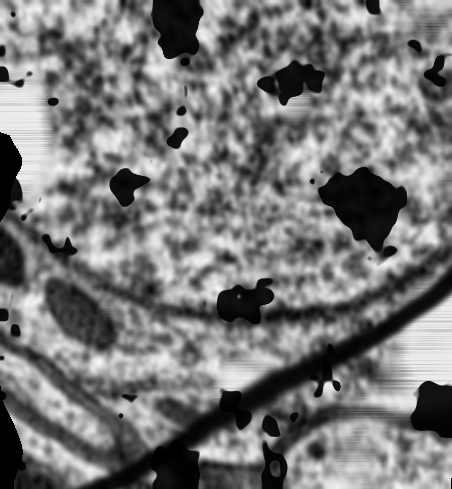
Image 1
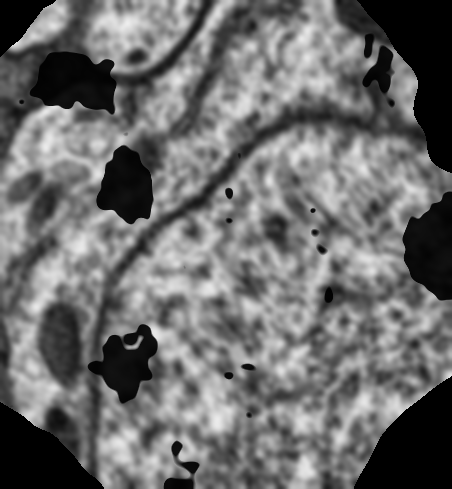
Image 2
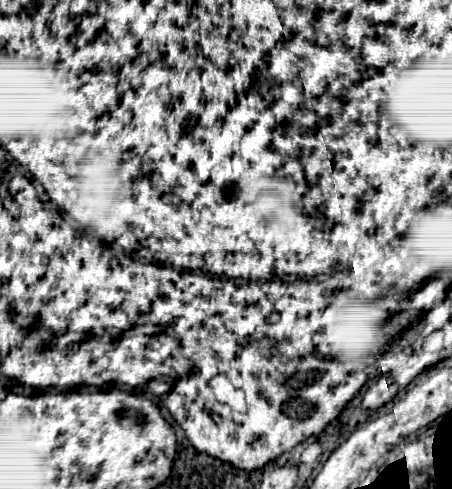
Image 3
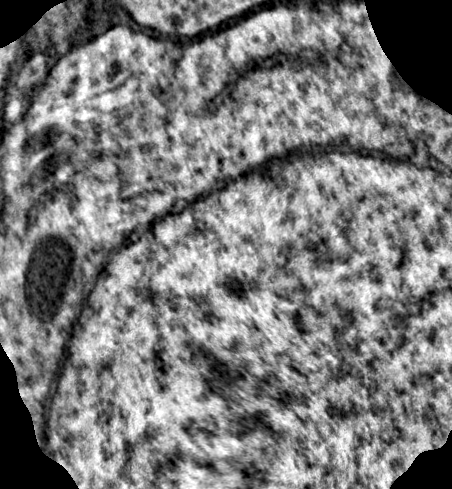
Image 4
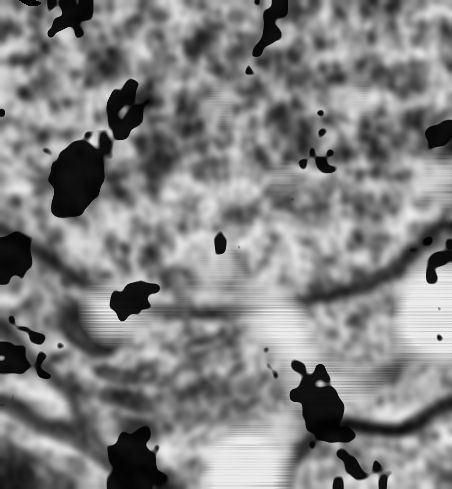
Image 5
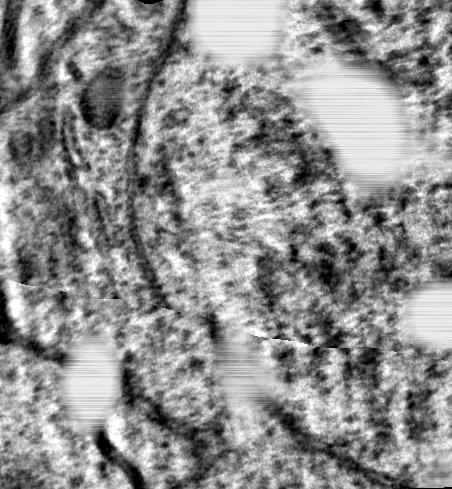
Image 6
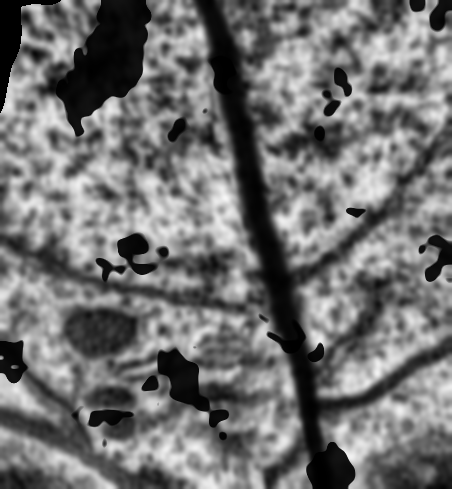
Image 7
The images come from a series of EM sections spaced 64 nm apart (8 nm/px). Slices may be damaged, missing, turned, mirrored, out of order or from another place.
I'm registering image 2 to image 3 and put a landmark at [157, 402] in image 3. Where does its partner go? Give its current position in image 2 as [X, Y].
[130, 81]

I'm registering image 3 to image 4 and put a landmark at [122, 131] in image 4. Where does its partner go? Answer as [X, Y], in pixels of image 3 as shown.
[240, 366]

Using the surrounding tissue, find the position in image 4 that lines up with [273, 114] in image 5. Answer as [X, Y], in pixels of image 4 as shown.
[336, 348]

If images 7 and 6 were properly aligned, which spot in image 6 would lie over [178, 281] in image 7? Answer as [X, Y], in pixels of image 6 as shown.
[144, 155]

